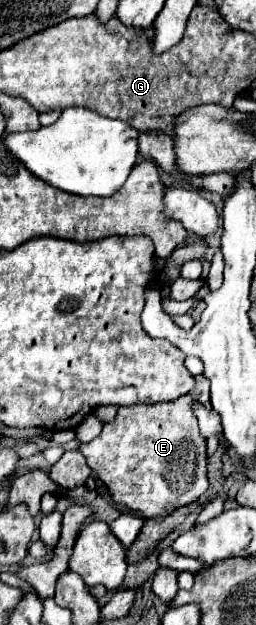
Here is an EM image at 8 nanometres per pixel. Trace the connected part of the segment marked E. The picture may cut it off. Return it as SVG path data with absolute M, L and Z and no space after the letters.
M202 375L196 377L196 387L176 401L118 407L116 417L104 423L102 433L94 441L78 441L76 449L86 457L88 467L106 483L114 503L126 505L144 519L160 521L174 509L196 501L208 489L206 441L198 433L198 423L190 409L194 399L206 407L210 403L208 381Z

